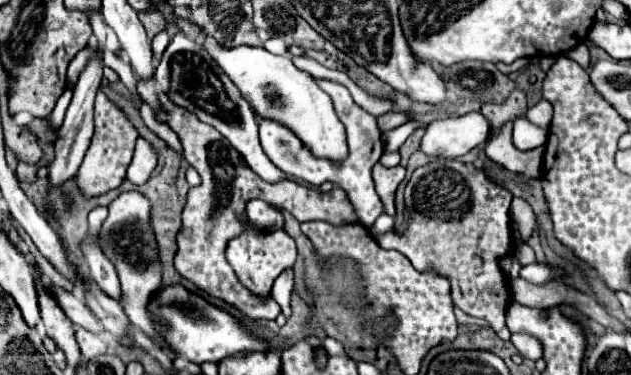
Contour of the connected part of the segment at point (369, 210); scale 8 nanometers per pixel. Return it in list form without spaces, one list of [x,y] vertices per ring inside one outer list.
[[[317,79],[317,85],[331,95],[333,99],[333,105],[335,105],[335,111],[339,115],[339,119],[345,123],[345,129],[347,129],[347,143],[349,143],[349,155],[343,159],[343,161],[329,161],[329,159],[319,159],[315,157],[309,147],[305,147],[301,143],[301,139],[297,135],[293,135],[293,131],[287,131],[287,127],[283,127],[283,123],[275,123],[275,119],[261,119],[259,123],[259,135],[261,135],[261,145],[263,145],[263,151],[267,153],[267,157],[287,175],[293,175],[295,179],[299,181],[307,181],[309,185],[321,185],[325,181],[331,181],[335,185],[339,185],[353,209],[355,209],[355,215],[357,219],[371,227],[375,223],[375,219],[383,213],[383,205],[381,205],[381,199],[375,191],[375,185],[373,185],[373,177],[371,177],[371,169],[373,165],[379,161],[379,157],[383,155],[383,141],[381,141],[381,131],[377,127],[377,119],[367,113],[365,109],[361,109],[349,95],[349,91],[339,85],[339,83],[333,83],[333,81],[327,81],[327,79]]]

